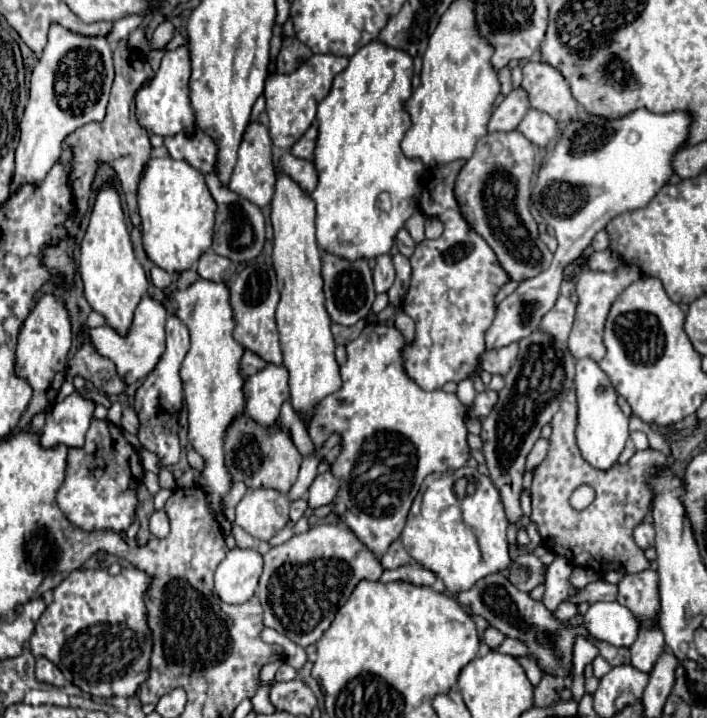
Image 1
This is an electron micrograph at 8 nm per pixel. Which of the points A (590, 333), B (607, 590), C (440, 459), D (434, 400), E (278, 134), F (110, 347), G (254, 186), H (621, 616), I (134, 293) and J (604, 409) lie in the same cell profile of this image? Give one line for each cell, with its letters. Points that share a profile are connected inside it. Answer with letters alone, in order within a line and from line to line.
A
B
C D
E
F
G
H
I
J

